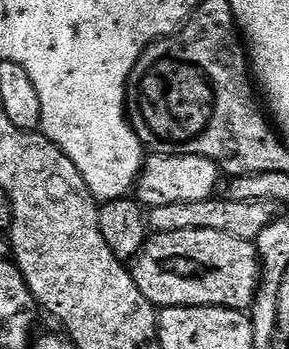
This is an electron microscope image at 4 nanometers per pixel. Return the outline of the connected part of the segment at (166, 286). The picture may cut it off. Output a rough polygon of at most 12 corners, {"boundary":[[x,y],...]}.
{"boundary":[[153,234],[132,263],[154,308],[248,311],[253,242]]}

